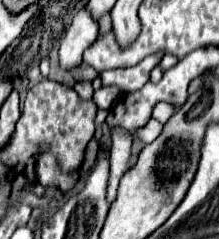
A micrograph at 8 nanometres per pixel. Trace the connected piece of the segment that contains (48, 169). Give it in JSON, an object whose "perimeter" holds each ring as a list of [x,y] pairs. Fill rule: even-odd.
{"perimeter":[[[43,154],[39,156],[37,161],[36,174],[38,183],[42,186],[54,186],[57,190],[67,192],[75,186],[79,174],[77,172],[69,172],[69,174],[63,174],[59,170],[59,162],[55,158],[55,154]]]}

